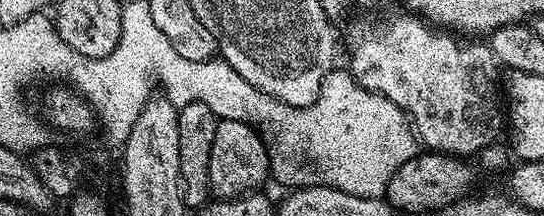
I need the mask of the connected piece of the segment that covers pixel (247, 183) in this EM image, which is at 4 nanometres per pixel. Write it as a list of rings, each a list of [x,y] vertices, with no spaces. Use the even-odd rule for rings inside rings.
[[[219,119],[216,125],[216,137],[212,140],[212,158],[208,161],[208,181],[210,193],[215,200],[237,199],[249,195],[267,178],[271,178],[270,153],[265,138],[251,124],[235,119]]]

